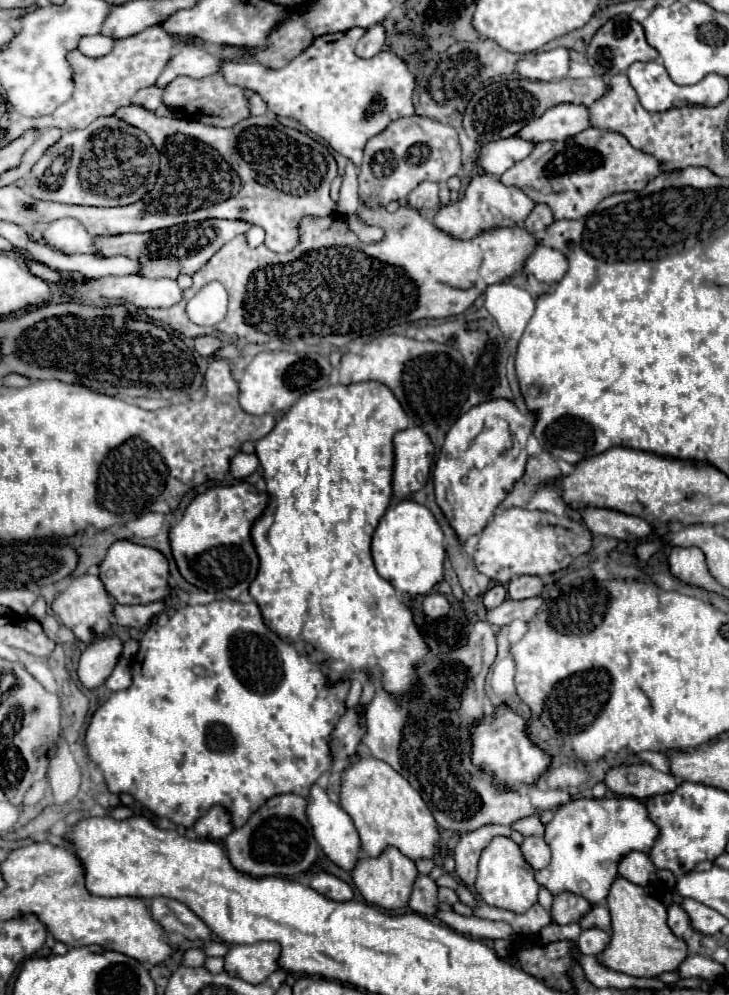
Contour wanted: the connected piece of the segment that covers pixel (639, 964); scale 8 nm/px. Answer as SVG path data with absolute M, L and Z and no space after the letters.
M617 876L607 894L607 908L611 912L611 940L599 954L599 964L635 978L655 978L663 972L677 970L687 956L687 946L667 926L669 904L663 900L673 898L673 890L661 882L639 886Z

